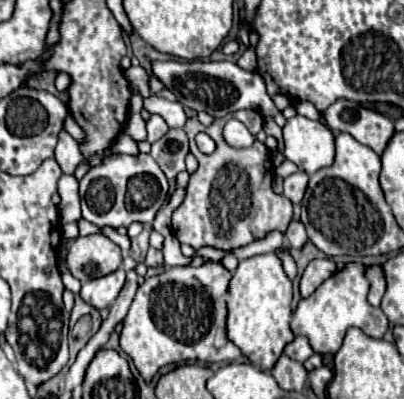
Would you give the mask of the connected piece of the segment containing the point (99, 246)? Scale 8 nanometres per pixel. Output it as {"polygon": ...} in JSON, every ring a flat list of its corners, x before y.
{"polygon":[[102,234,76,238,66,254,66,266,80,282,88,282,96,276,106,276,120,264,120,248]]}

